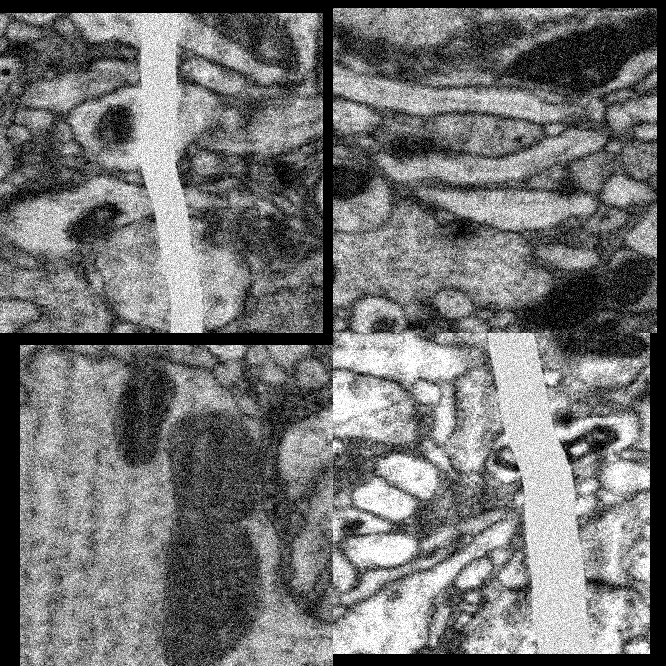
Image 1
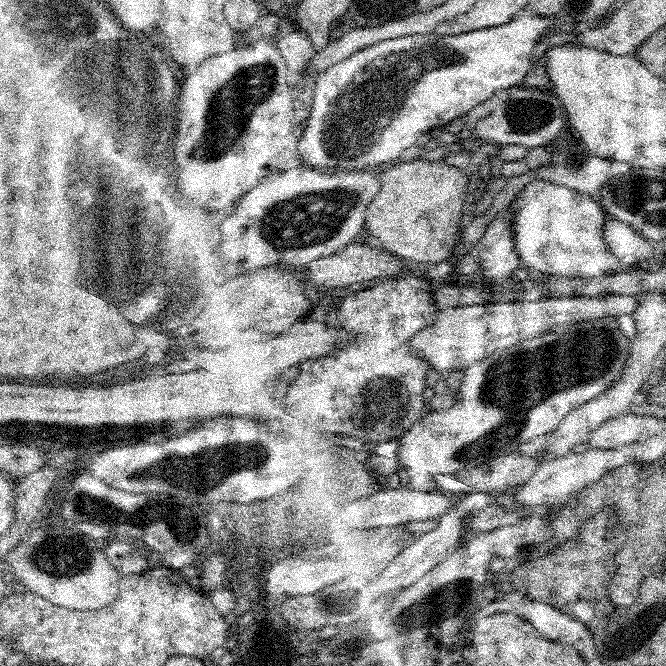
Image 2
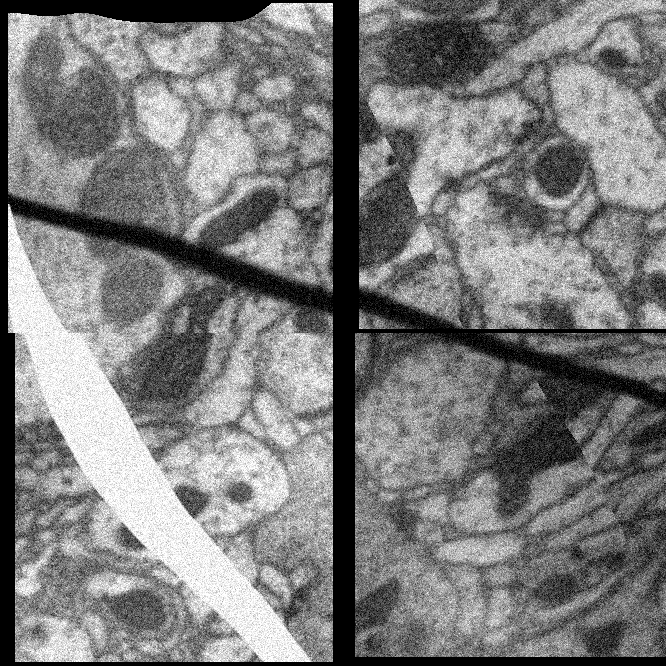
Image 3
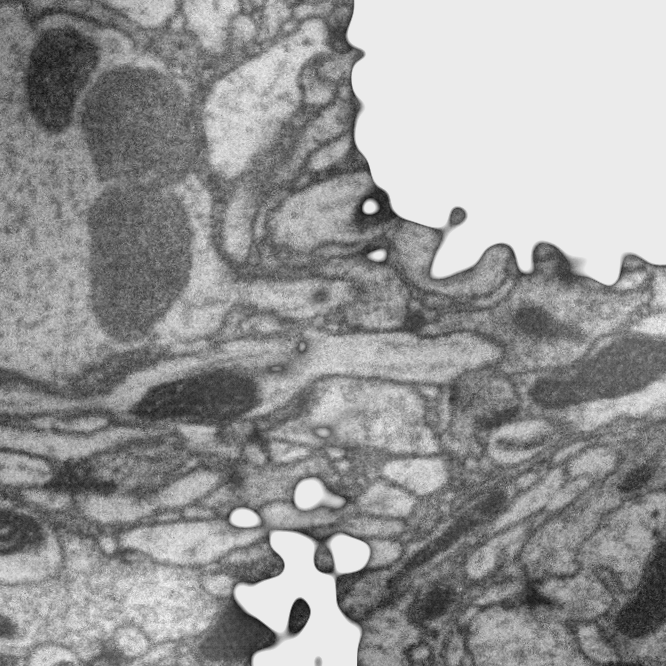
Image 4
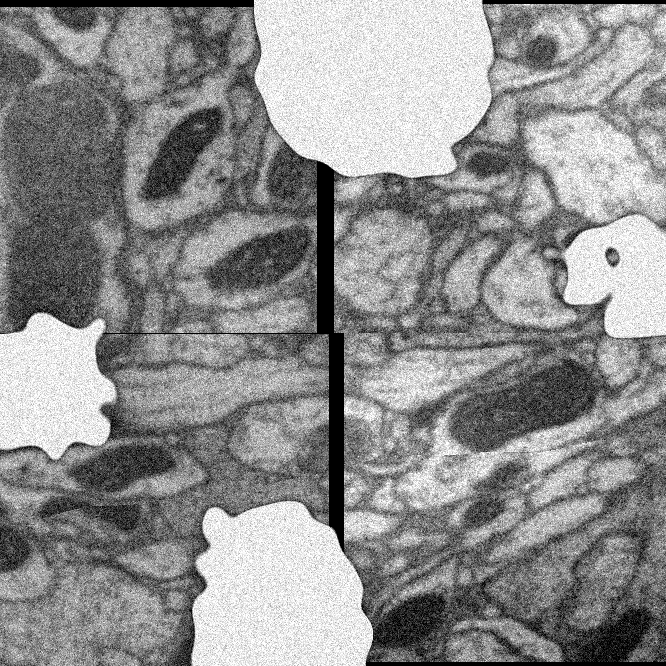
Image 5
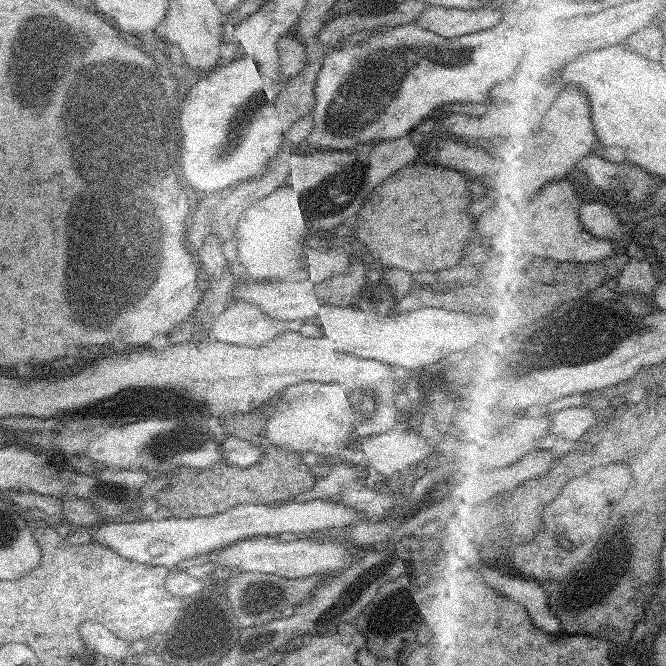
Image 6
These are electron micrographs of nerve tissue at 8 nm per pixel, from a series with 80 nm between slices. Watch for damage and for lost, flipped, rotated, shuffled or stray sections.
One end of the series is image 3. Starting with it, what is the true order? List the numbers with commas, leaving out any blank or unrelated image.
3, 2, 5, 6, 4, 1

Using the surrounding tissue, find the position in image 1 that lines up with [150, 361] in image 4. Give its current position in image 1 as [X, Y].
[512, 26]

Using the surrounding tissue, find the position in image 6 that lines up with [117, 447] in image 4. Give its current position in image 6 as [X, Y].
[85, 443]

